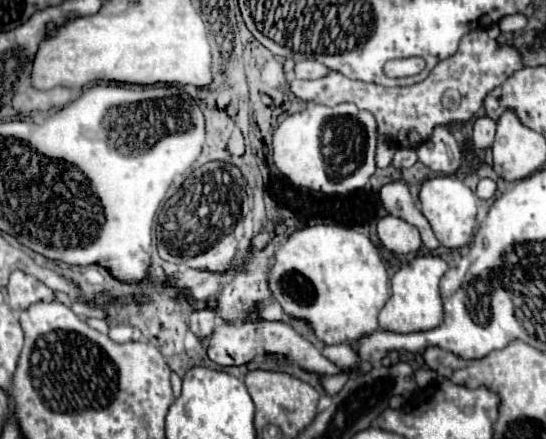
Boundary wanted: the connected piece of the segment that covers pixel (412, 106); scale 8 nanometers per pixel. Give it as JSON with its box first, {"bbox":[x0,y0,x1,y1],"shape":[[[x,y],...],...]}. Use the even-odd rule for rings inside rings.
{"bbox":[289,30,521,148],"shape":[[[471,30],[461,38],[459,50],[451,58],[439,62],[423,82],[407,88],[385,88],[379,84],[349,80],[339,72],[329,72],[325,78],[317,80],[293,80],[289,86],[291,94],[303,102],[325,106],[353,102],[357,108],[369,110],[375,116],[377,134],[381,138],[393,142],[393,138],[399,136],[401,148],[417,148],[429,138],[429,134],[433,134],[433,126],[451,128],[453,124],[465,124],[475,118],[485,94],[519,68],[521,52],[517,46],[501,46],[497,40],[489,38],[485,30]]]}

